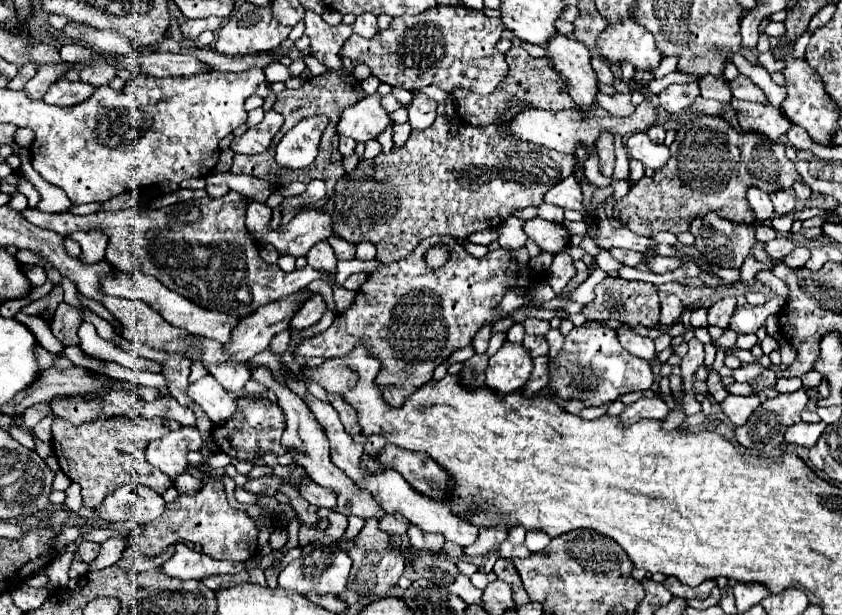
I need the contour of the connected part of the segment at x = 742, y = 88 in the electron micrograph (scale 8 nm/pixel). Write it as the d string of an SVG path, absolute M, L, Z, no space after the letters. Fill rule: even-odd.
M734 80L734 82L730 82L730 90L732 90L734 98L750 100L750 102L766 102L764 92L750 80Z

